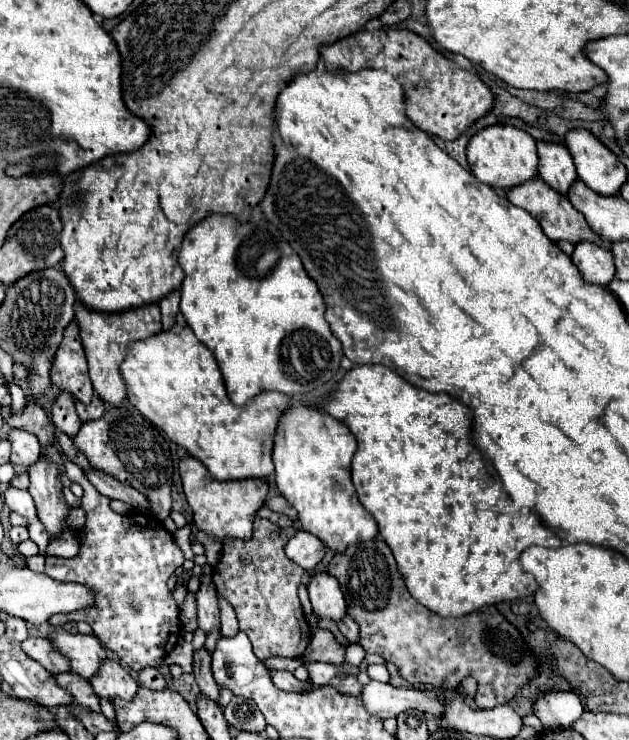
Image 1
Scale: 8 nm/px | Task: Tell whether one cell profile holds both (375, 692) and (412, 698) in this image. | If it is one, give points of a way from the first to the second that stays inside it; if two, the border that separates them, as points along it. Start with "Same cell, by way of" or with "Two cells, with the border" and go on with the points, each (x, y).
Same cell, by way of (377, 695), (405, 703)

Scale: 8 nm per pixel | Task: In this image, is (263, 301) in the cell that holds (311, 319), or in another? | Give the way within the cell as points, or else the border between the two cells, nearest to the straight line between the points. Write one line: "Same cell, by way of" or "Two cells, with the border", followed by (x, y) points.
Same cell, by way of (287, 313)

